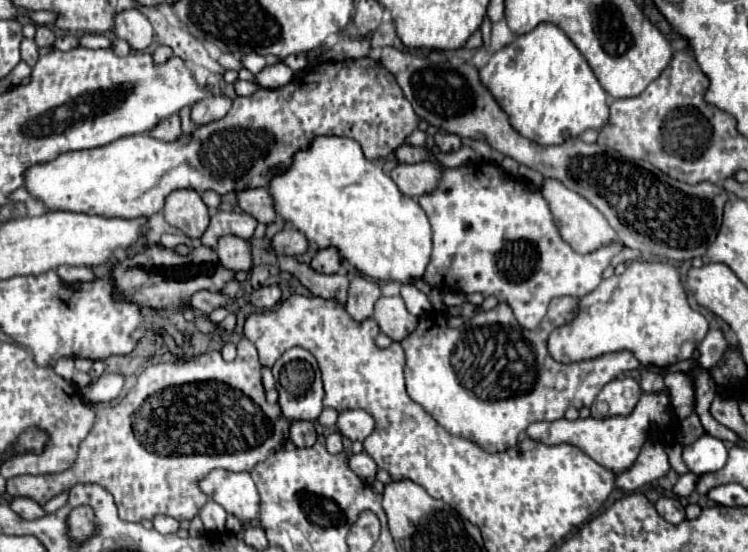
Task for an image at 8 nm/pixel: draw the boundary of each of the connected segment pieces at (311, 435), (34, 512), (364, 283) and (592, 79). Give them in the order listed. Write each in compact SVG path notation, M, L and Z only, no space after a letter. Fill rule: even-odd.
M292 421L290 441L296 447L312 447L316 443L316 429L312 421Z
M16 497L16 499L12 499L10 509L12 509L16 515L24 517L24 519L38 519L38 517L44 517L42 507L40 507L36 501L28 499L28 497Z
M356 275L356 277L350 281L346 309L348 309L348 313L350 313L356 321L362 321L362 319L366 319L366 317L372 317L374 303L376 303L378 299L380 299L380 287L378 287L378 283Z
M540 23L530 33L518 35L480 71L482 83L510 115L512 127L538 145L560 145L608 121L606 91L576 45L552 23Z

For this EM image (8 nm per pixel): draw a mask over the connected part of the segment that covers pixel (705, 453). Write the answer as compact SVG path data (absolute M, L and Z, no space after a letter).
M704 433L692 445L682 447L682 459L686 461L688 469L698 477L704 473L720 471L726 463L726 457L728 457L728 451L724 443L708 433Z

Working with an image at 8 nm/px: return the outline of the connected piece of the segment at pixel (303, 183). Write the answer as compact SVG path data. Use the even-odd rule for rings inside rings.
M314 137L304 153L292 157L292 169L288 169L288 173L272 177L268 193L272 193L276 213L286 223L294 225L308 241L318 243L318 247L324 247L324 237L328 237L328 243L336 247L342 257L372 279L410 283L414 277L422 277L430 263L432 233L426 213L416 199L402 195L390 175L386 175L374 161L368 161L360 145L348 137Z

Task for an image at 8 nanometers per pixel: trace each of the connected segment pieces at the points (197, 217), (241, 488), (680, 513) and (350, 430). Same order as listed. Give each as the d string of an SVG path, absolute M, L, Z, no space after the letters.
M176 189L166 197L166 205L162 209L166 223L180 229L188 237L202 237L208 227L210 215L208 207L200 199L194 189Z
M214 469L200 481L200 491L220 503L228 513L236 515L242 523L258 517L258 489L250 473Z
M660 497L658 503L656 503L656 511L668 523L680 523L680 521L684 521L684 507L680 505L678 499Z
M360 409L340 413L338 423L336 423L336 429L350 441L364 441L374 431L374 427L376 427L376 423L374 423L372 415L366 411L360 411Z

